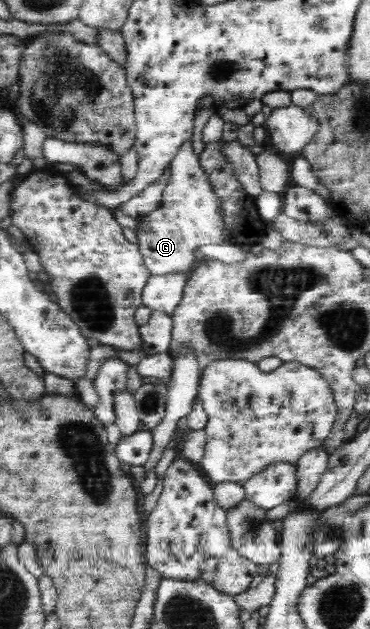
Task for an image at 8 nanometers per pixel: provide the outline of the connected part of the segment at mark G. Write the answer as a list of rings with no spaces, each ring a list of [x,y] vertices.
[[[192,140],[179,146],[170,162],[171,178],[161,195],[159,209],[137,219],[137,248],[151,275],[191,272],[197,264],[194,252],[205,244],[223,243],[223,219],[209,179],[205,177],[199,156],[193,153]]]

